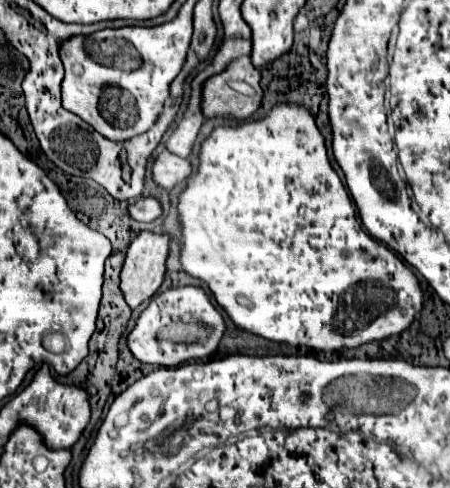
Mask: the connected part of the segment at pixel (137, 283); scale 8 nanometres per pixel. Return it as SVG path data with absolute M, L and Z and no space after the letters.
M140 231L128 247L126 261L120 273L120 289L124 291L126 303L136 309L140 303L150 299L162 285L166 275L166 259L170 255L170 235L166 231Z

